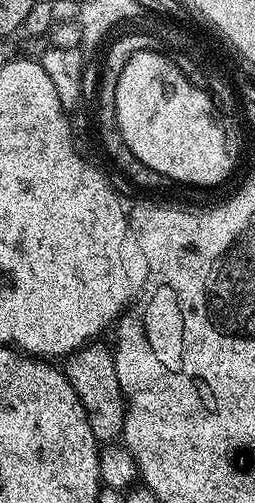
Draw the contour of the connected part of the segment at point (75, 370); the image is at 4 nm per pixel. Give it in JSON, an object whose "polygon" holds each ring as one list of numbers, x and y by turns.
{"polygon":[[90,342,69,353,63,364,63,371,79,402,84,406,85,413,89,415,95,438,99,442,113,442,125,431,125,397,121,395,119,378,115,374,112,351,97,343,101,342]]}

